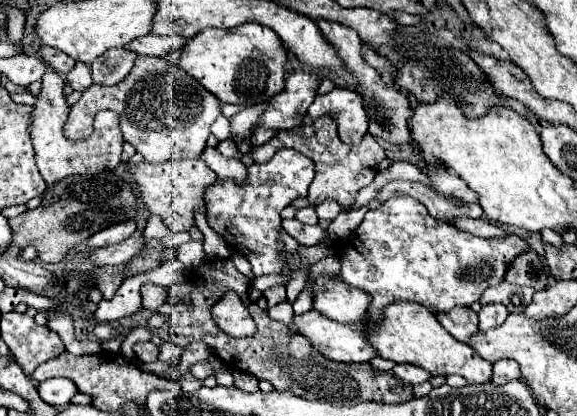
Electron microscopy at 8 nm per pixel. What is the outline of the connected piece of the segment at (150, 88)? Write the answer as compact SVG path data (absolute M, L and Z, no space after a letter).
M137 56L133 70L129 76L119 82L117 86L89 86L81 100L69 110L67 124L63 126L63 136L69 140L85 140L93 132L93 118L99 110L113 110L119 114L119 130L123 134L123 140L135 146L135 150L147 160L147 162L167 162L167 160L181 160L181 158L199 158L203 148L207 146L209 128L215 122L219 112L219 100L207 92L193 76L183 72L181 68L173 66L167 58L153 58L153 56Z

